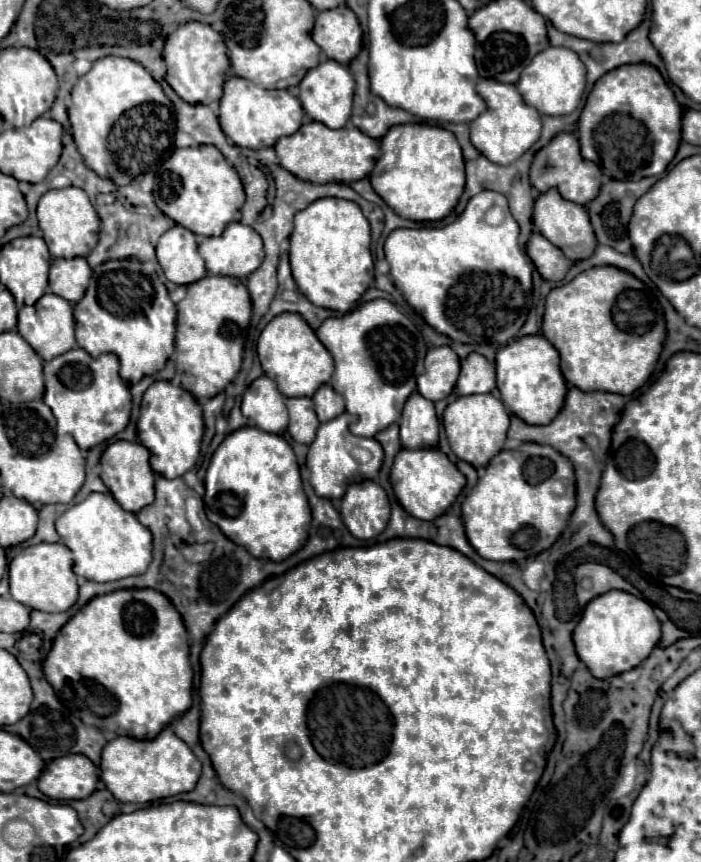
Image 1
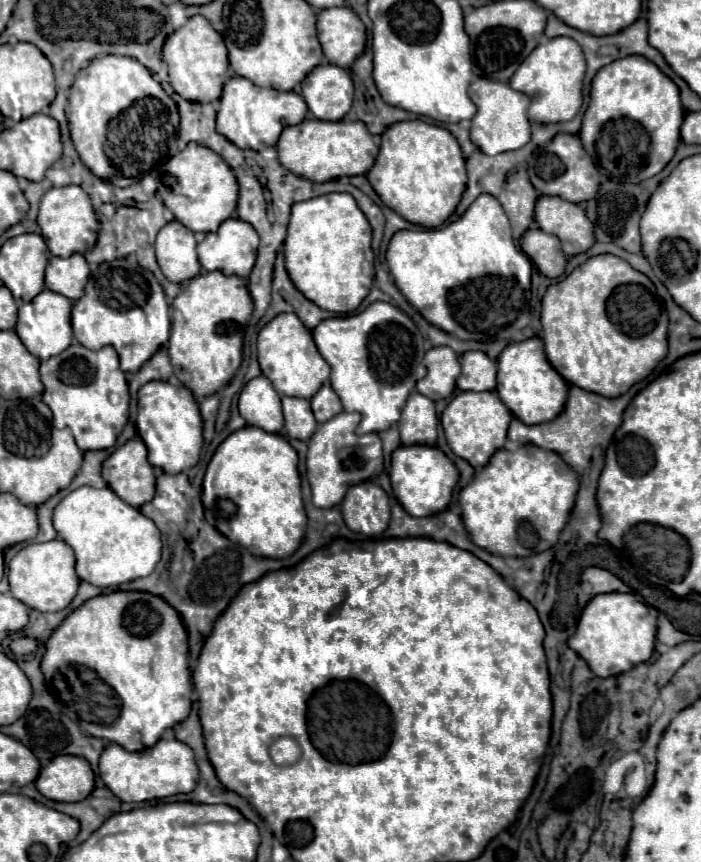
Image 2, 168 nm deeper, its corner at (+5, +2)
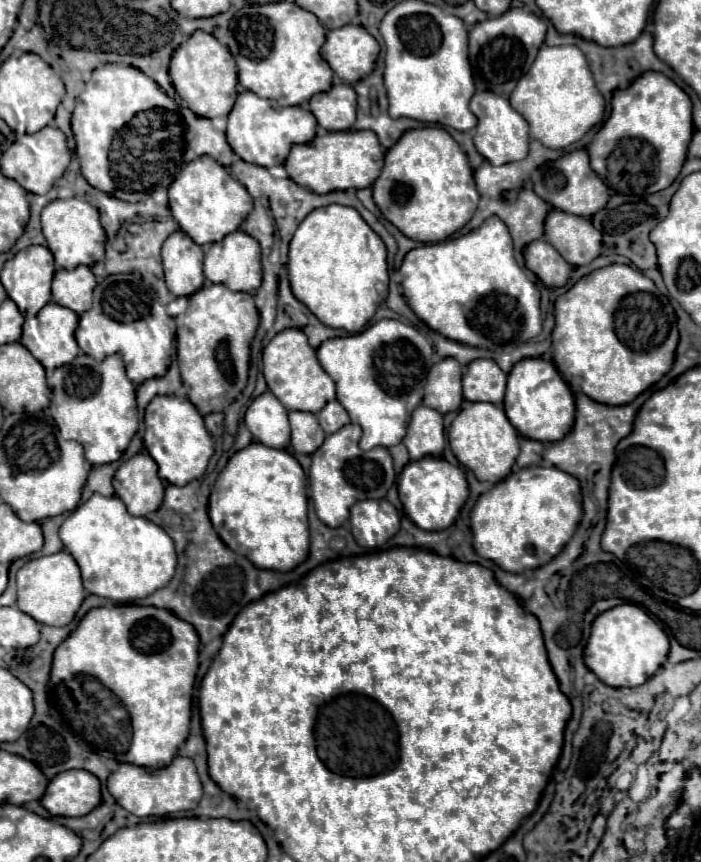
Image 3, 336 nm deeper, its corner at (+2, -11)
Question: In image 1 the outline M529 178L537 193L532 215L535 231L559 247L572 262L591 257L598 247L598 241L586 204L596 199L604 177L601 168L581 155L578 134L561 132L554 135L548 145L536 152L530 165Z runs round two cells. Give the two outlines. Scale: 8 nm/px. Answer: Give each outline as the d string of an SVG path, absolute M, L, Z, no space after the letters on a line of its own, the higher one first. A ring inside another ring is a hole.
M576 132L556 134L548 142L548 145L537 151L530 165L529 178L537 194L554 188L559 191L563 199L583 206L596 199L604 181L601 168L581 155Z
M550 188L545 193L537 194L532 223L535 231L541 233L554 246L559 247L566 258L572 262L588 259L598 247L594 226L589 220L586 206L563 199L557 189Z

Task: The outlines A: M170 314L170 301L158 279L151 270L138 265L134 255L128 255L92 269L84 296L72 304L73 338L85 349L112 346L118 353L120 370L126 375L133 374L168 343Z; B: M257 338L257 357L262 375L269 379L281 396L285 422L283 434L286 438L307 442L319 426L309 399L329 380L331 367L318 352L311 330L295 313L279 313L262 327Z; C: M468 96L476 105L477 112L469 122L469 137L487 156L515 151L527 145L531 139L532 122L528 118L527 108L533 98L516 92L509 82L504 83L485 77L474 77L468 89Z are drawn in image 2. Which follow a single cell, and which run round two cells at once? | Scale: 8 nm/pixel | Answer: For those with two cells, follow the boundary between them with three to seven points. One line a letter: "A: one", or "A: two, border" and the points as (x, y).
A: one
B: two, border (281, 396), (297, 396), (308, 399)
C: one

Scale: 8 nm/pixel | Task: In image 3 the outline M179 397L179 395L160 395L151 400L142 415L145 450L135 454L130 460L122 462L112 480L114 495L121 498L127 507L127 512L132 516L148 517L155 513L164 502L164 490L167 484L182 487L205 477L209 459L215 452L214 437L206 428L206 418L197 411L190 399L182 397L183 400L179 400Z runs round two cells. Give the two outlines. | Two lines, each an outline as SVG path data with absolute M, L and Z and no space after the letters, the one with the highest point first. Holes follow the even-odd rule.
M160 395L151 400L142 415L144 449L155 460L159 477L166 484L185 486L205 477L209 459L215 452L214 437L206 428L207 422L190 399L179 395Z
M146 450L135 454L130 460L122 462L112 480L114 495L119 496L132 516L148 517L155 513L164 502L165 481L159 477L158 466Z

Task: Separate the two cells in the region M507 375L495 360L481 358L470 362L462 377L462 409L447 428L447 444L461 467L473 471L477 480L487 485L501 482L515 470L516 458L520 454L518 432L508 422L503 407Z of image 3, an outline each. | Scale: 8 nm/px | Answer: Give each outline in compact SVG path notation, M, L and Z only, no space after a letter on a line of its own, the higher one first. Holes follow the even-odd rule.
M477 359L465 368L462 377L464 401L471 403L491 402L504 405L508 373L503 372L492 359Z
M464 401L455 420L447 428L447 444L453 450L461 467L474 472L477 480L494 485L515 470L516 458L520 454L518 432L508 422L503 406L491 402L471 403Z

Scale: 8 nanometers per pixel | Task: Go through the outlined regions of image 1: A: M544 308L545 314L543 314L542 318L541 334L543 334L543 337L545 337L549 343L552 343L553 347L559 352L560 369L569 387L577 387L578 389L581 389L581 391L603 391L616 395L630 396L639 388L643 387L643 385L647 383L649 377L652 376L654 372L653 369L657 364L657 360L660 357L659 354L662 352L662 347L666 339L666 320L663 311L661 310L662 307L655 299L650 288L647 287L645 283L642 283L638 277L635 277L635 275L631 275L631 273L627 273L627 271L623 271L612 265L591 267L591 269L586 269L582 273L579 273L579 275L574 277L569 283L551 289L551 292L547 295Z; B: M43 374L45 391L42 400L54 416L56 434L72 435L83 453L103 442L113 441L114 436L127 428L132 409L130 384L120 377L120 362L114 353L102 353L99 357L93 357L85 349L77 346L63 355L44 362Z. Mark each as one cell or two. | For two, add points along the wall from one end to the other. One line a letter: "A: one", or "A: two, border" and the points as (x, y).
A: one
B: one

